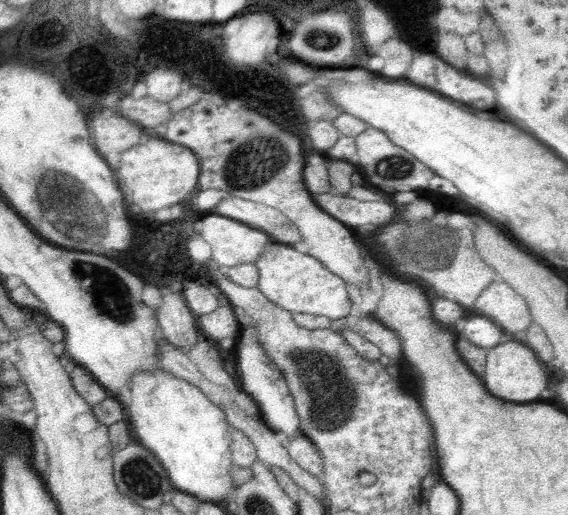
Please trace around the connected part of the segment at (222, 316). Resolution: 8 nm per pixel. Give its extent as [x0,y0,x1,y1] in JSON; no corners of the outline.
[196,307,242,339]

